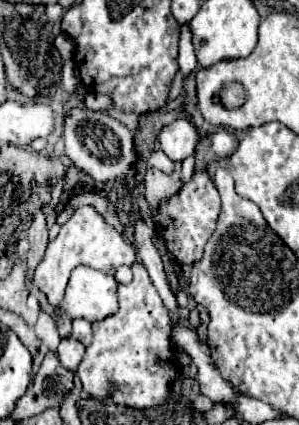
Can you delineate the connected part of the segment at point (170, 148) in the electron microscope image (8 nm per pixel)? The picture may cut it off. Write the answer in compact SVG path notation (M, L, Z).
M177 119L159 131L157 141L159 141L159 149L171 161L183 161L185 157L195 153L197 131L195 131L193 123L189 123L185 119Z

